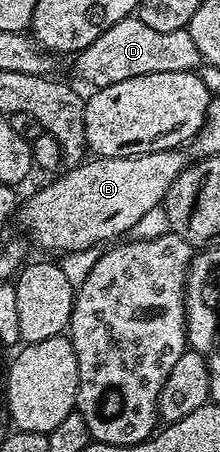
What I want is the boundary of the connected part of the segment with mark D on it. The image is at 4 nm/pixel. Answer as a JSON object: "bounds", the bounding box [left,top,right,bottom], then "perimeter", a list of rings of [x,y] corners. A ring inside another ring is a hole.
{"bounds":[73,16,202,89],"perimeter":[[[132,16],[113,24],[89,48],[78,51],[73,61],[76,74],[94,89],[99,89],[153,72],[193,72],[199,68],[202,58],[192,34],[185,28],[159,32],[146,26],[139,17]]]}

